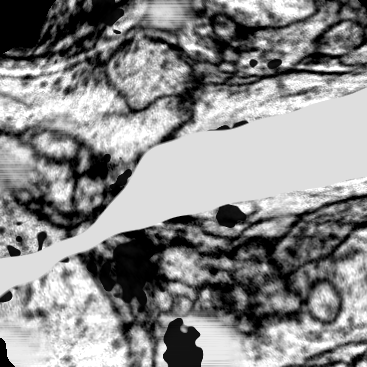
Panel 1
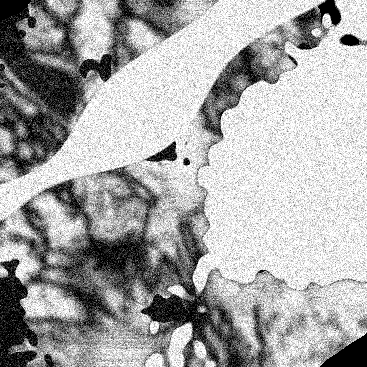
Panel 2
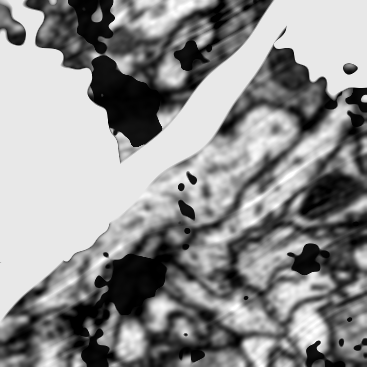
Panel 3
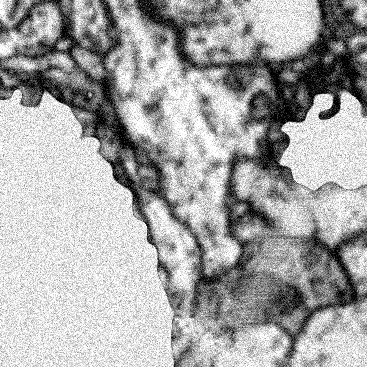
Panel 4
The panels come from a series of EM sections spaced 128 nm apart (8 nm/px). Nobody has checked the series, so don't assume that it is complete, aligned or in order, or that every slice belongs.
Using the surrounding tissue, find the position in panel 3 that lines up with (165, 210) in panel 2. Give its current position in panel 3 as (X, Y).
(212, 242)

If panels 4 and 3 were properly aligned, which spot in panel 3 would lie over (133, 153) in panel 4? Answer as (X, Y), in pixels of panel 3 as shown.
(169, 240)

